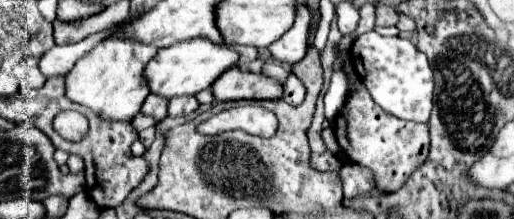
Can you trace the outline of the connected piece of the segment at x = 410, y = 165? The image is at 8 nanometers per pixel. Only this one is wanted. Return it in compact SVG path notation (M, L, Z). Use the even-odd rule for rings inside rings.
M350 57L344 59L342 71L350 83L352 93L348 95L344 107L336 115L336 139L340 149L352 163L368 167L374 173L374 183L378 191L394 193L398 191L406 179L426 161L430 151L430 133L426 123L416 121L402 121L394 115L382 111L380 105L374 103L366 85L362 85L360 77L354 71Z

